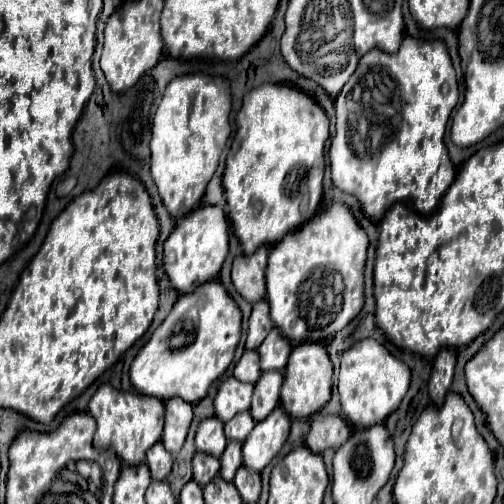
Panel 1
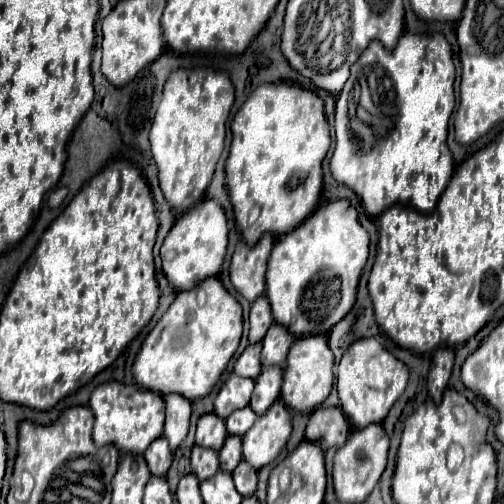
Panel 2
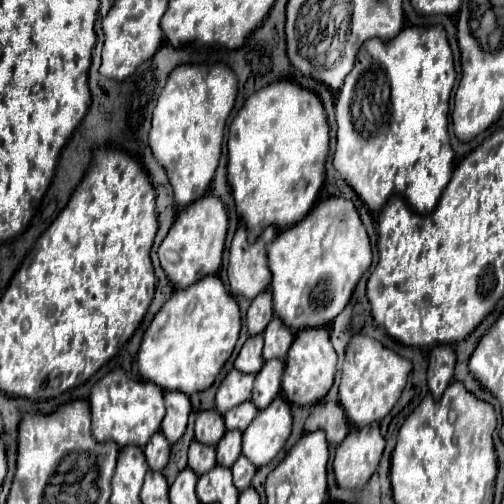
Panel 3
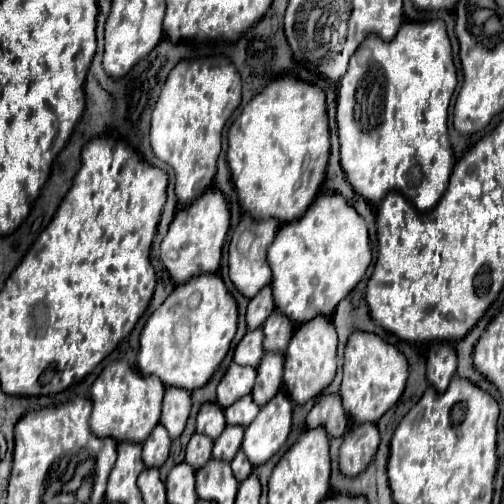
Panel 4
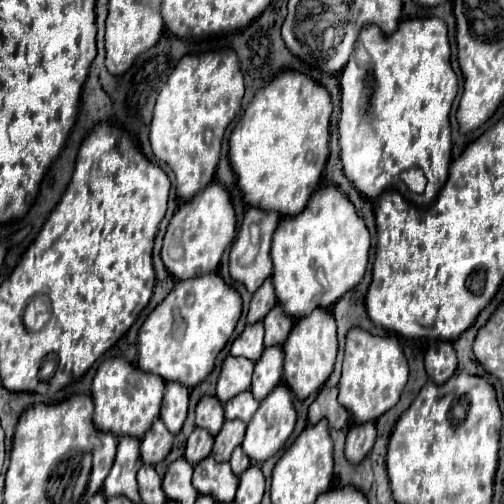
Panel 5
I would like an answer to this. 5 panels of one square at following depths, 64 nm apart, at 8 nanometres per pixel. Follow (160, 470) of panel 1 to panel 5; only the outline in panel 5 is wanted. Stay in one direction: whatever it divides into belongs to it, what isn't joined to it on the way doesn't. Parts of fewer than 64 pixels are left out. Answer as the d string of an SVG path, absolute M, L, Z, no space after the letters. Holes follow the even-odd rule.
M156 418L152 428L140 440L140 444L142 444L140 452L142 452L144 464L158 464L158 462L162 462L168 456L168 452L172 448L172 442L174 442L174 436L168 432L164 422L160 418Z

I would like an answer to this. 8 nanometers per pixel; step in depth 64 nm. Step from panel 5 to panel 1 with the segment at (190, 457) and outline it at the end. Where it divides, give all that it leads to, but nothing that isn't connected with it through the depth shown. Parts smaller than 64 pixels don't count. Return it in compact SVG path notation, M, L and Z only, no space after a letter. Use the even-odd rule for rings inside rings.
M196 452L192 458L192 468L194 468L194 480L204 486L204 484L208 484L208 480L218 476L220 462L218 462L218 458L208 456L206 452Z

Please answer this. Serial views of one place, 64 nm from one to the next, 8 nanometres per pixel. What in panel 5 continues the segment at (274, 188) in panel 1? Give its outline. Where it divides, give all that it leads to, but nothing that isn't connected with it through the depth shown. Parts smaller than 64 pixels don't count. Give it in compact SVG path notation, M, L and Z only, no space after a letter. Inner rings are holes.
M296 70L278 74L254 94L230 136L230 164L250 206L272 208L282 216L296 216L304 210L328 160L330 116L328 90Z

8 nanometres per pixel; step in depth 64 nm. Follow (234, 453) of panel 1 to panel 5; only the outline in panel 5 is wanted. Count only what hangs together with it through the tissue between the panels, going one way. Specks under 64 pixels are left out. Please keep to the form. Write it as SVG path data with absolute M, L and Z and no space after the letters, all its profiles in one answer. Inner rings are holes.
M226 420L220 434L214 438L214 448L212 448L212 456L214 460L230 460L230 454L236 446L242 444L246 432L246 424L242 420Z

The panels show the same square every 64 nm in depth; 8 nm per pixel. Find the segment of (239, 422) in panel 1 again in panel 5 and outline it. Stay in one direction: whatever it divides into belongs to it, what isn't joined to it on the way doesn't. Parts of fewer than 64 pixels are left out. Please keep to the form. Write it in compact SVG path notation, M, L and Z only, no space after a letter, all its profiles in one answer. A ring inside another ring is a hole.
M244 390L244 392L240 392L238 396L234 396L232 400L228 400L228 402L224 404L226 420L236 420L236 418L238 418L238 420L248 422L248 420L254 416L258 404L260 404L260 402L252 396L252 392L250 392L250 390Z

